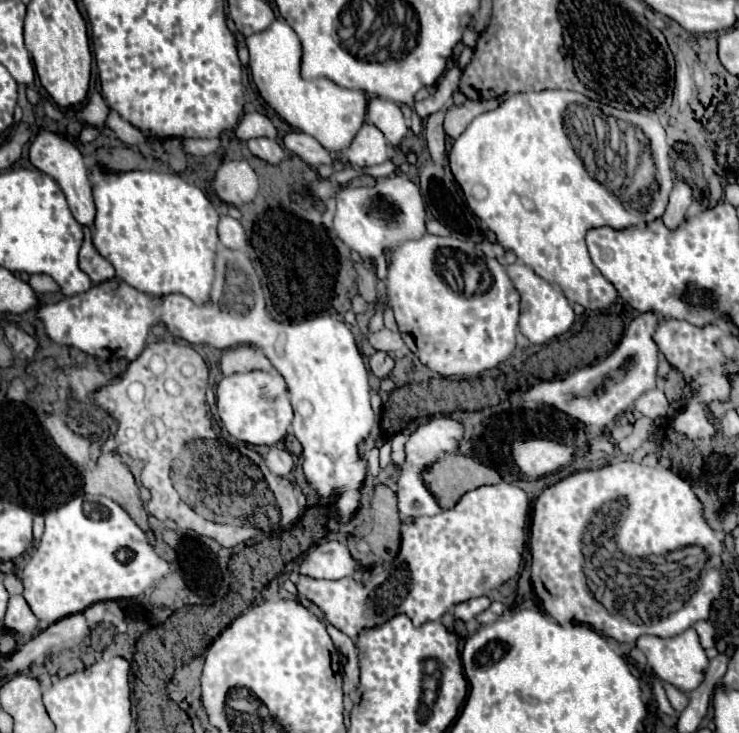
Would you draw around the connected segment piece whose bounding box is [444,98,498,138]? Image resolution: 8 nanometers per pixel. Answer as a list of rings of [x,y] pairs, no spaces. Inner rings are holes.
[[[466,100],[462,106],[448,106],[446,120],[444,120],[444,132],[450,138],[458,138],[466,126],[478,116],[488,110],[494,110],[498,106],[498,100]]]

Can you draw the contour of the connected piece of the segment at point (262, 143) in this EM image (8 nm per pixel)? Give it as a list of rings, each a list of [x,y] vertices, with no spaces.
[[[254,138],[254,140],[248,140],[248,148],[254,156],[266,160],[268,164],[280,164],[286,154],[284,154],[284,148],[276,142],[276,140],[268,140],[268,138]]]

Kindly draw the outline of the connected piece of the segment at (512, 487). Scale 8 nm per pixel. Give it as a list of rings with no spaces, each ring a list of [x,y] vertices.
[[[500,482],[494,486],[480,486],[472,492],[466,492],[454,508],[442,510],[436,516],[420,516],[412,524],[406,524],[402,528],[402,548],[398,558],[384,564],[382,576],[372,578],[370,586],[362,586],[352,578],[314,580],[302,576],[298,582],[298,592],[304,598],[312,600],[326,614],[330,624],[352,640],[356,640],[364,628],[378,626],[400,612],[406,612],[412,618],[414,626],[422,626],[424,622],[438,620],[444,612],[452,610],[454,604],[482,596],[484,592],[498,588],[520,572],[522,552],[526,548],[528,512],[530,498],[516,484]]]

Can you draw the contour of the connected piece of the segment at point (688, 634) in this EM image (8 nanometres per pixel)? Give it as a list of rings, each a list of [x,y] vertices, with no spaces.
[[[688,628],[686,632],[674,636],[674,638],[656,638],[656,636],[640,636],[636,646],[646,654],[648,664],[654,668],[654,672],[668,684],[676,686],[680,692],[690,694],[692,690],[696,690],[706,674],[708,668],[708,656],[704,652],[704,648],[700,646],[698,634],[694,628]]]

